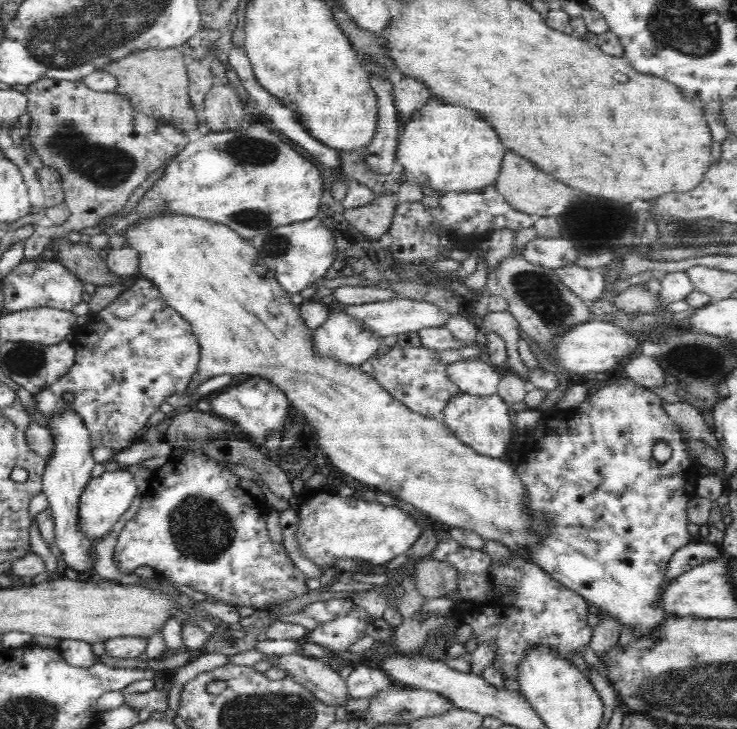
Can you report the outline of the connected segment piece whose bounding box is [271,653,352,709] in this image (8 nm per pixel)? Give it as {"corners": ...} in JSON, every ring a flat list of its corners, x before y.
{"corners":[[293,653,272,658,273,665,289,671,296,682,303,684,321,702,333,709,347,706,352,699,347,687,347,679,331,669,327,660,313,658,306,654]]}

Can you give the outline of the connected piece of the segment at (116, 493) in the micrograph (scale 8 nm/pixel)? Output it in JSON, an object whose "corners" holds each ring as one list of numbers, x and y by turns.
{"corners":[[133,468,104,471,100,476,90,479,80,501,80,520,82,528,90,538,103,537,126,514,132,500,138,494,138,484,134,480]]}

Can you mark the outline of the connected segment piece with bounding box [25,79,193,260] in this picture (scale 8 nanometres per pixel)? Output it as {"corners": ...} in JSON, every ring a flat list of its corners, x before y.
{"corners":[[40,80,27,85,27,113,31,117,31,138,36,143,36,151,44,165,57,168,62,175,65,192,64,201,71,210,69,219,63,224,50,229,38,229,28,237,25,244,25,260,40,257,52,249,52,244,62,239,66,233,94,227,101,217,108,212,116,212,128,202,128,197,150,172,158,170,168,160,177,156,192,141,193,137,175,130,172,126,162,124,149,115,133,110,130,99,115,92,96,92,83,81]]}

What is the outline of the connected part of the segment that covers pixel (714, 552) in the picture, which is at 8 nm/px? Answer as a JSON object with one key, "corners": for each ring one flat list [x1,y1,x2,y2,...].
{"corners":[[706,542,690,543,685,547,679,548,670,557,662,583,660,583,657,596,655,597,655,606,664,613,664,592,670,588,672,583,676,582,676,578,679,578,694,566,713,560,720,554,720,547]]}

